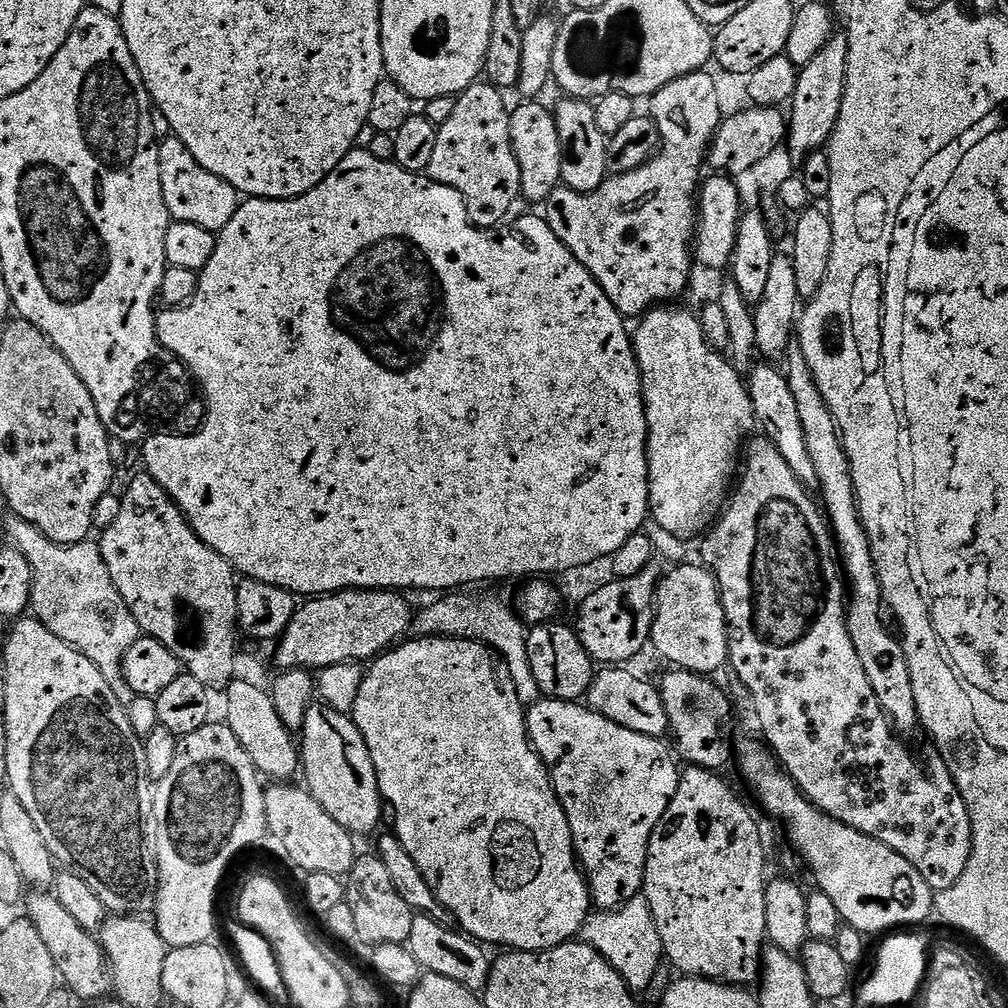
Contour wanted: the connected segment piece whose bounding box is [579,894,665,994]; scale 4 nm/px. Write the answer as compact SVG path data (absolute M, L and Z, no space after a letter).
M643 894L625 900L619 908L593 911L581 928L579 939L598 950L598 954L602 954L602 958L606 958L606 962L610 962L610 966L622 974L626 986L634 994L641 994L651 986L660 968L660 960L662 964L665 959L654 914Z

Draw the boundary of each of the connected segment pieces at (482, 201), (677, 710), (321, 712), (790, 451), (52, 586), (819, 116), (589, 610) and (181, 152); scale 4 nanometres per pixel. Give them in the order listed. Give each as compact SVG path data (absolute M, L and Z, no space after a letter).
M477 82L459 95L456 96L456 105L454 106L454 114L450 114L450 118L445 124L439 125L436 133L436 141L434 142L434 154L430 157L430 166L426 173L428 179L437 180L442 186L450 186L454 190L458 190L458 194L462 194L464 205L468 208L468 216L472 219L472 223L478 228L485 230L491 229L491 224L496 224L512 207L516 204L516 199L521 199L522 193L520 190L520 167L518 166L518 158L514 154L514 146L510 138L510 108L509 105L504 105L505 93L501 89L492 87L487 82Z
M668 670L664 676L664 681L659 681L658 687L661 702L665 706L665 712L668 715L668 727L670 736L676 739L674 743L675 751L679 759L685 765L695 766L697 768L706 768L709 770L724 770L727 764L730 764L730 748L724 741L724 727L728 724L728 719L732 716L732 704L728 701L728 696L716 684L711 684L709 677L695 672L686 672L683 670Z
M323 702L313 703L312 709L306 714L306 722L302 729L303 736L304 744L302 742L299 745L299 755L302 757L302 776L308 779L307 790L330 814L330 818L334 818L335 822L344 827L347 833L374 831L380 824L382 797L374 770L374 762L370 758L370 750L351 715L329 708Z
M768 362L757 363L751 369L752 377L747 377L746 380L748 397L752 399L752 409L759 431L768 437L778 454L786 458L786 466L794 470L794 474L805 488L819 489L818 474L814 474L814 461L810 459L810 450L806 450L806 436L802 430L802 422L798 419L798 404L794 402L794 394L790 394L787 375L776 368L779 367Z
M12 518L8 524L8 536L11 543L30 562L32 571L32 602L30 612L35 619L42 621L46 630L62 642L66 642L74 650L86 654L98 670L102 670L102 678L110 682L110 690L126 706L134 702L136 691L130 687L124 677L124 656L134 646L134 642L141 639L142 633L130 606L122 598L122 594L114 586L110 578L110 570L100 553L99 543L95 539L89 538L81 544L55 544L50 538L46 538L33 524L28 524L25 520Z
M834 34L799 69L796 77L796 89L790 101L792 116L787 117L788 134L786 149L797 162L803 161L812 152L821 151L832 139L832 131L836 128L838 114L842 110L844 83L846 82L846 58L848 57L848 37L844 34Z
M637 577L611 581L585 598L574 627L580 633L582 646L595 663L620 666L636 657L640 652L640 644L649 641L655 613L649 595L648 598L644 594L638 596L640 582Z
M177 143L175 147L169 158L167 155L160 162L162 194L166 198L168 212L172 215L173 221L202 226L219 234L240 209L241 193L237 192L234 186L230 186L230 182L210 174L210 170L201 166L194 158L194 154L186 150L184 144Z

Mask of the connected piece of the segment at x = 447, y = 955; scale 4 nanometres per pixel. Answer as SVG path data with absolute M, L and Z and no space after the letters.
M413 915L406 947L410 950L410 954L414 954L417 965L421 969L424 967L425 973L450 978L450 982L458 982L463 988L477 994L483 993L488 985L490 956L484 953L487 951L471 936L455 927L439 924L429 916Z

